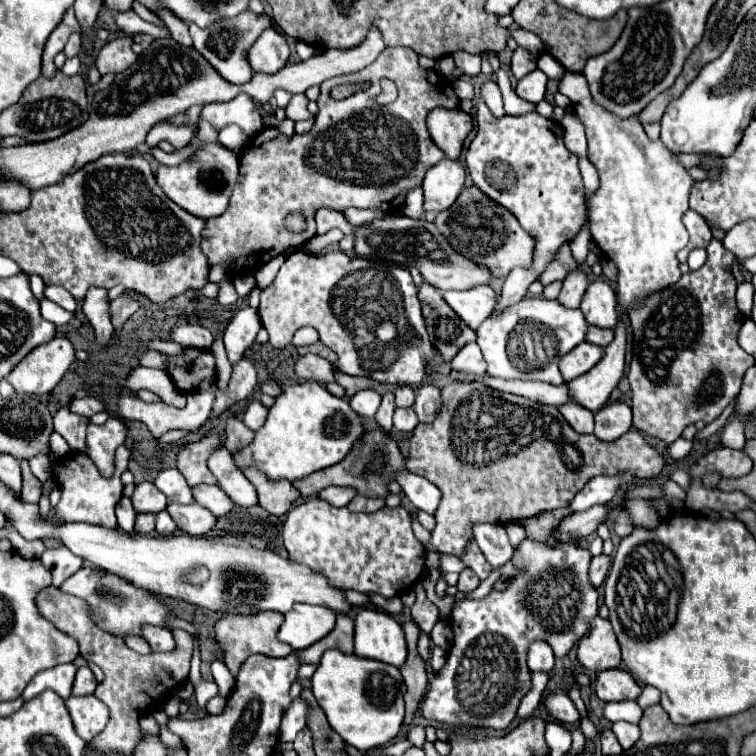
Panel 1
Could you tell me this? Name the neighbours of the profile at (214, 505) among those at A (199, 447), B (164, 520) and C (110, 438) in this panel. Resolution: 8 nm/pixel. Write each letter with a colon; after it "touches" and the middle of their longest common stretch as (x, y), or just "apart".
A: touches (205, 483)
B: apart
C: apart

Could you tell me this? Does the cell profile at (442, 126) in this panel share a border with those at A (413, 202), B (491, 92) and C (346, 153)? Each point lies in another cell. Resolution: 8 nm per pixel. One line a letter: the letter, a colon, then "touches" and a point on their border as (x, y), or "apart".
A: apart
B: apart
C: touches (428, 131)

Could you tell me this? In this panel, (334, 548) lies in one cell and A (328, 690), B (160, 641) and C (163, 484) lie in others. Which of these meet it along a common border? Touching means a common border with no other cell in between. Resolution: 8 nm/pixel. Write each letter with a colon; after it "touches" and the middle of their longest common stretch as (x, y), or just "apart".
A: apart
B: apart
C: apart

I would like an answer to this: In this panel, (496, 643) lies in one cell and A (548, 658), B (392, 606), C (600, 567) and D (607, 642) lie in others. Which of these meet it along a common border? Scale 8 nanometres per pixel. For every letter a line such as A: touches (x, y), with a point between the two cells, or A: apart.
A: touches (528, 647)
B: apart
C: touches (588, 577)
D: touches (588, 629)

